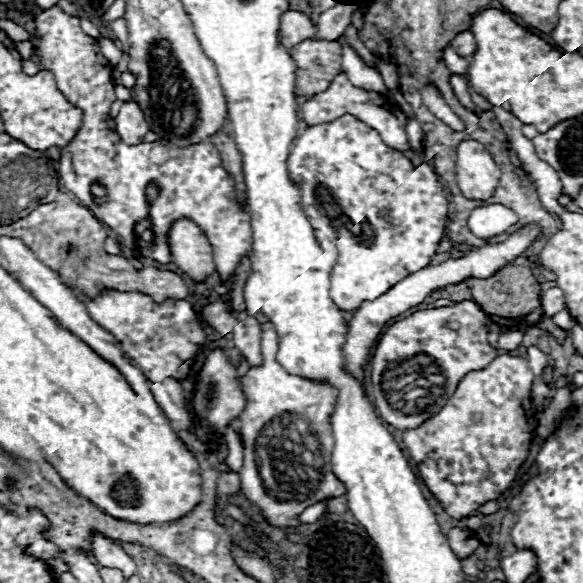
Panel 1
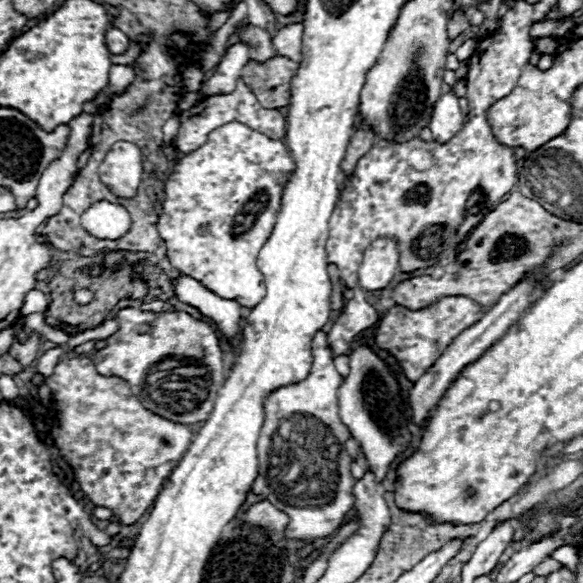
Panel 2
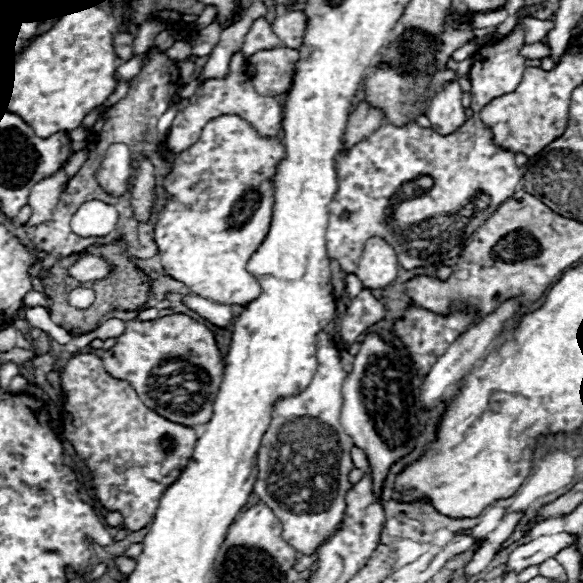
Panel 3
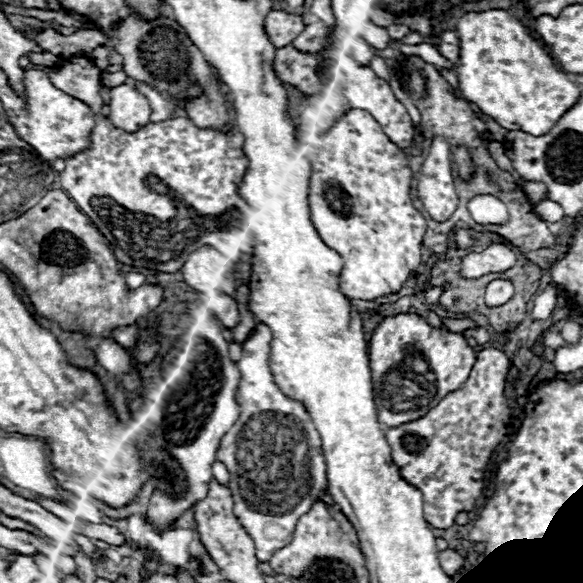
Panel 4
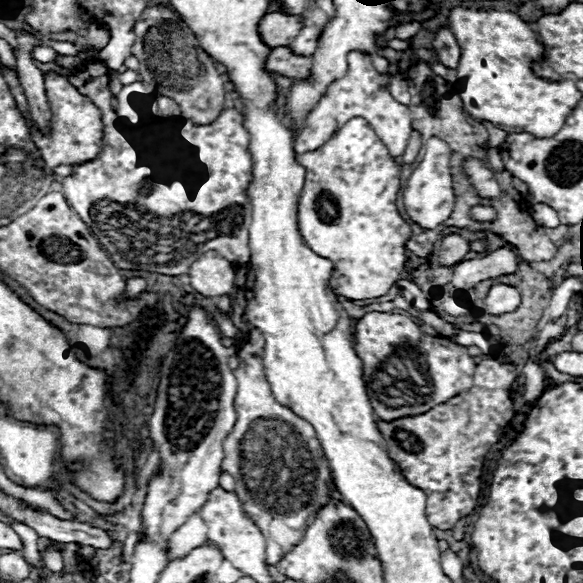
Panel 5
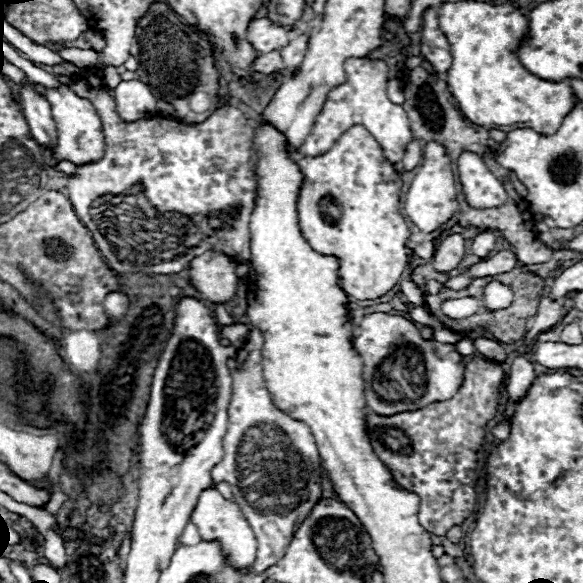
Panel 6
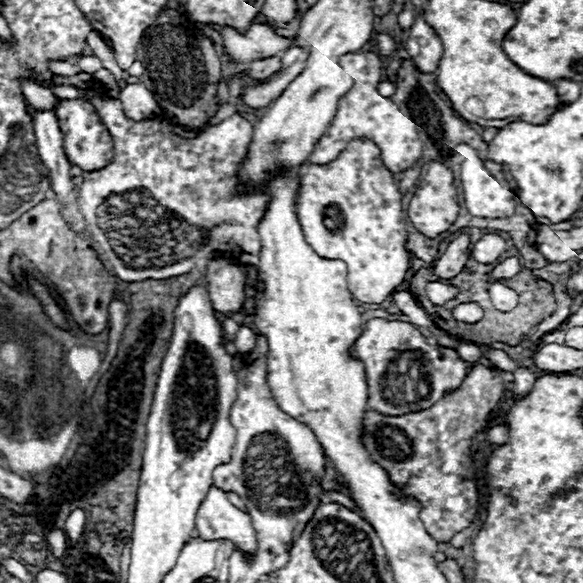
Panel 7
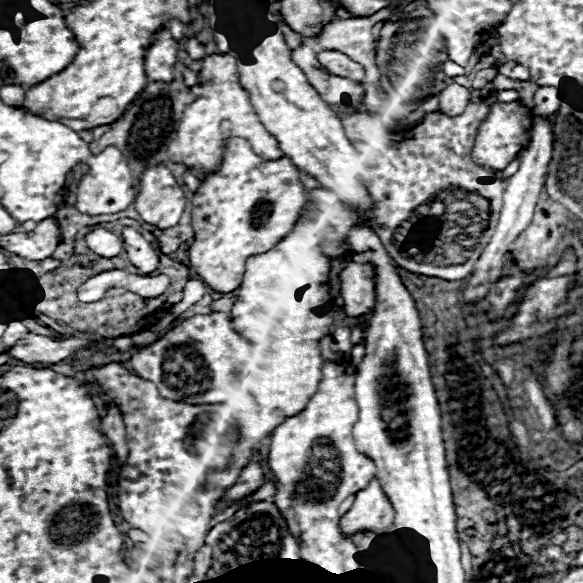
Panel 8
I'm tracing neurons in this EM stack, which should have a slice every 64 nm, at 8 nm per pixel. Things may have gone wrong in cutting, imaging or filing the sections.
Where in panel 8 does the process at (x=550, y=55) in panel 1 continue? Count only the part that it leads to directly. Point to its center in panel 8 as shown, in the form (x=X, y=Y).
(x=111, y=34)

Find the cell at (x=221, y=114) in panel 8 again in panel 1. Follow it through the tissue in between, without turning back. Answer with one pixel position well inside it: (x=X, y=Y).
(x=341, y=98)

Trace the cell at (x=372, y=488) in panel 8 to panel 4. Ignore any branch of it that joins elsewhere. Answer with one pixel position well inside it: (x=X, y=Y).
(x=225, y=540)

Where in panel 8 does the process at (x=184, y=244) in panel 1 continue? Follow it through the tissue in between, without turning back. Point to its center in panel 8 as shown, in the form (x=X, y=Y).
(x=357, y=279)

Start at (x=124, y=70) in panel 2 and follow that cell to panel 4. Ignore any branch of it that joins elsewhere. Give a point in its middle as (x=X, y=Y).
(x=429, y=52)

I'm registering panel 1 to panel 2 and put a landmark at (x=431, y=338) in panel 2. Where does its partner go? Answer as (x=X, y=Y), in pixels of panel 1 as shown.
(x=140, y=339)

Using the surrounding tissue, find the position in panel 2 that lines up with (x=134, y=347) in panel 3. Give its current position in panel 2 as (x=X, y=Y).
(x=134, y=345)

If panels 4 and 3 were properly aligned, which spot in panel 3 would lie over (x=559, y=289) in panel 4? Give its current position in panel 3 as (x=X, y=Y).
(x=21, y=296)

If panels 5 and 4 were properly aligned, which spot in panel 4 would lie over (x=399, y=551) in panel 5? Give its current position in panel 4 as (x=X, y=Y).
(x=389, y=551)

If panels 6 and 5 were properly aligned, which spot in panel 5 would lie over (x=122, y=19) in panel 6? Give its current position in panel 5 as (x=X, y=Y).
(x=124, y=18)

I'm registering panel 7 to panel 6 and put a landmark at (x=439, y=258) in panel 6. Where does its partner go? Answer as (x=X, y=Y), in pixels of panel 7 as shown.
(x=446, y=263)

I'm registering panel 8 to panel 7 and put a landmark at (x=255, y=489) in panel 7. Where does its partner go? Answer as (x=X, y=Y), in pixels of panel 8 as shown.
(x=332, y=487)

